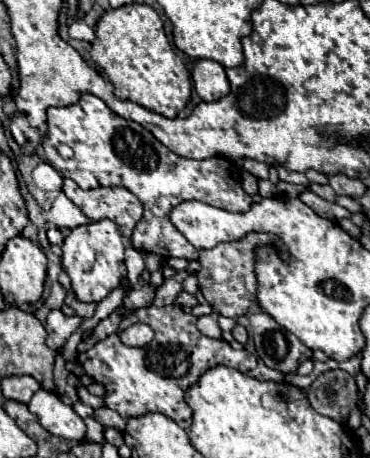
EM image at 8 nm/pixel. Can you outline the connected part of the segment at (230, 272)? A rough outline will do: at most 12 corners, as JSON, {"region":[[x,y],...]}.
{"region":[[271,233],[199,251],[199,289],[213,313],[197,319],[219,339],[219,315],[257,307],[259,247],[289,257]]}

